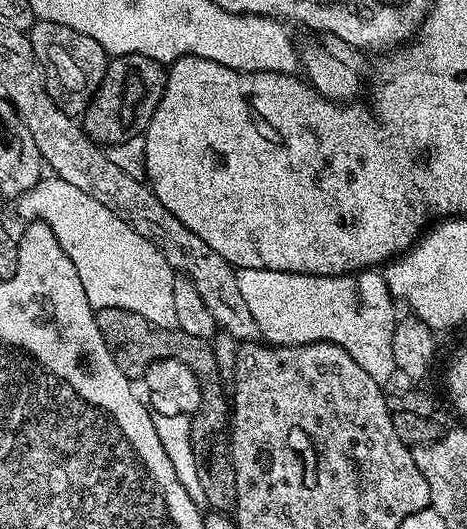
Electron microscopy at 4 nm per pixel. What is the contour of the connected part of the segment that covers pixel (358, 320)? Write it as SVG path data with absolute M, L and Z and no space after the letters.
M241 268L237 271L238 290L242 290L242 298L250 314L254 314L254 322L260 327L260 336L269 345L278 344L313 344L326 341L336 344L370 378L387 382L397 371L391 339L398 321L398 314L392 309L394 299L389 292L383 277L372 270L361 270L355 274L342 276L307 276L293 272L279 272L278 270L258 270L257 268Z

